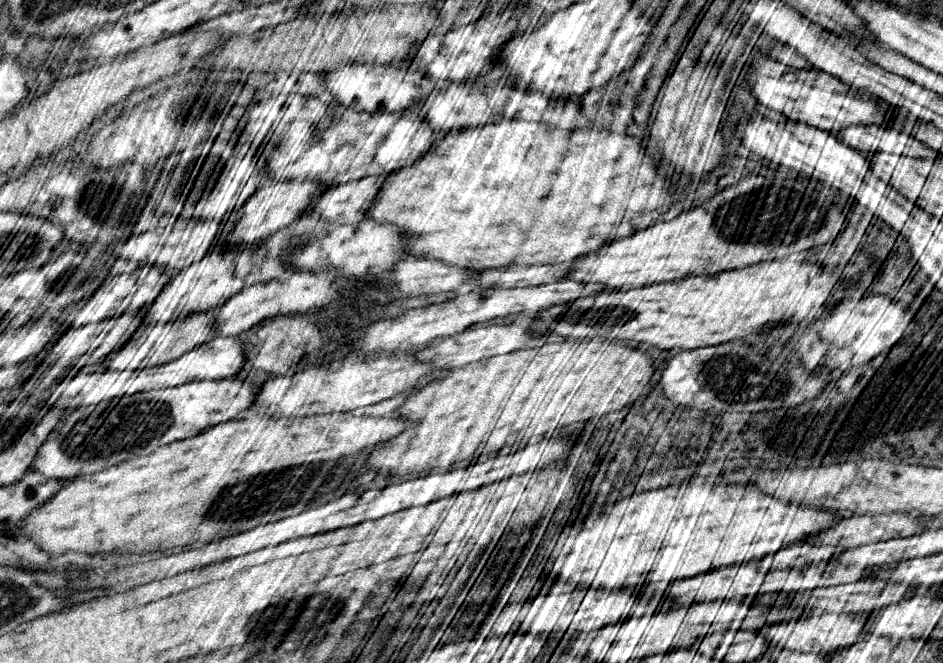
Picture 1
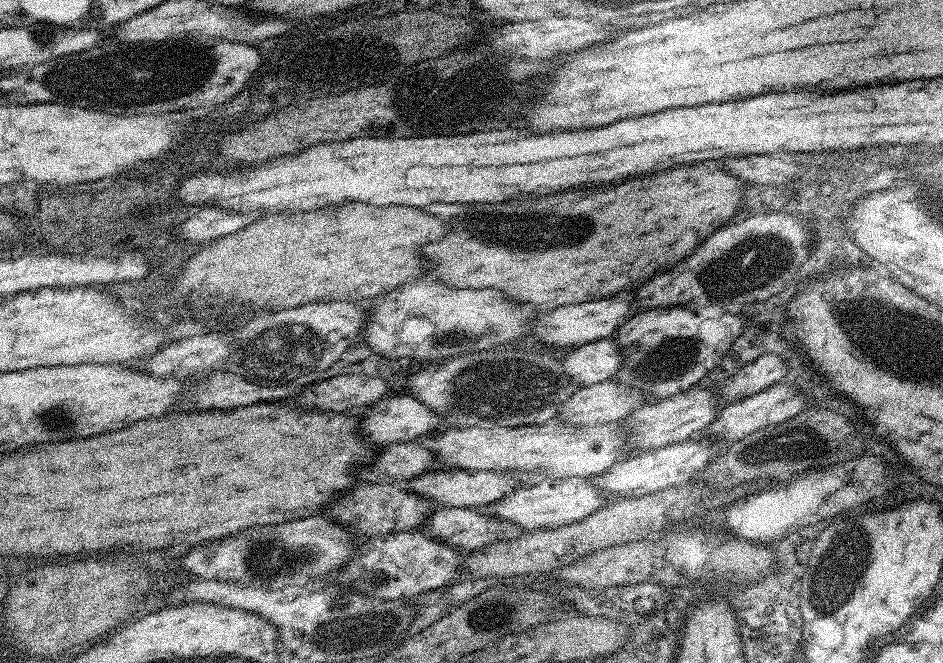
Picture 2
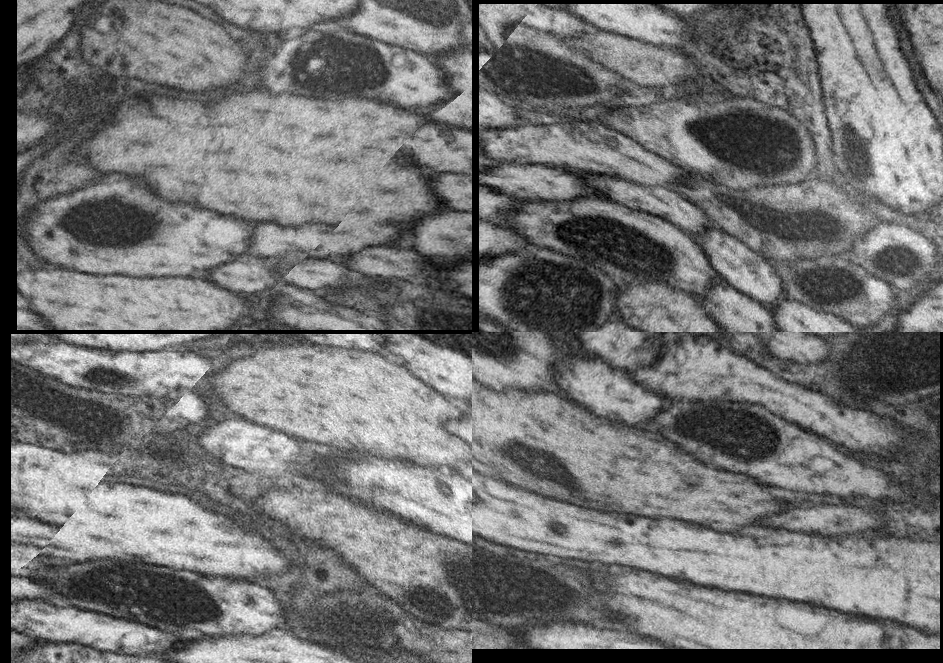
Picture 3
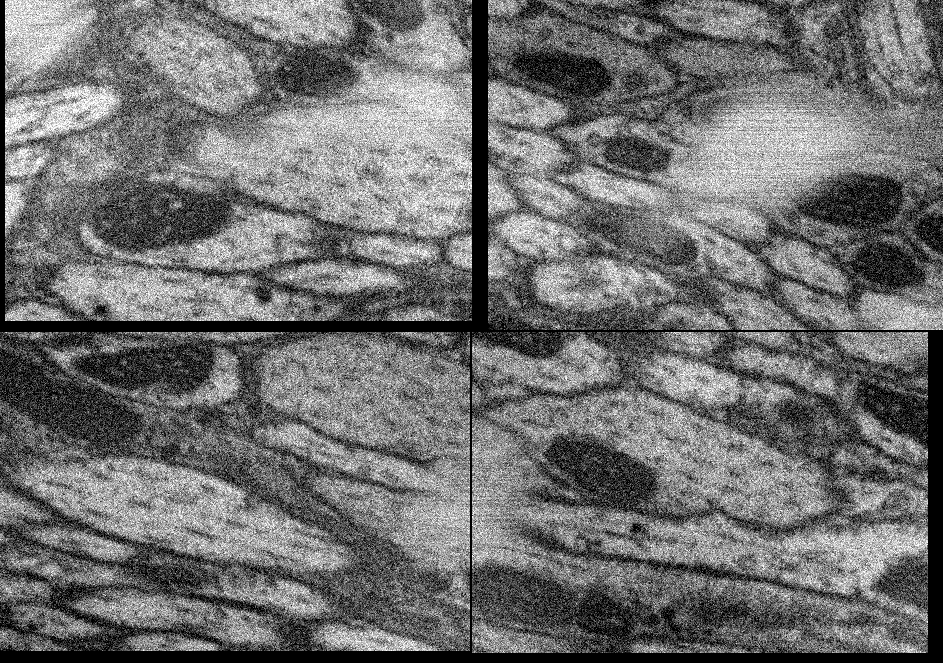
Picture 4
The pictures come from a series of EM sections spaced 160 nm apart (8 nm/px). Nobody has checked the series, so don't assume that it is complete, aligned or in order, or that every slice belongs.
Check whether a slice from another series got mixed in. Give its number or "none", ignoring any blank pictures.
none

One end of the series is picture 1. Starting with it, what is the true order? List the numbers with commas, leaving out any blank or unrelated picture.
1, 4, 3, 2

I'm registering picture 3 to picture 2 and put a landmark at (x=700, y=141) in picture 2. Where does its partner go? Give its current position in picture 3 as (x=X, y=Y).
(x=673, y=547)

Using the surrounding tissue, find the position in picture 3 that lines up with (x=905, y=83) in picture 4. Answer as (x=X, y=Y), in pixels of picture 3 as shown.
(x=881, y=104)

